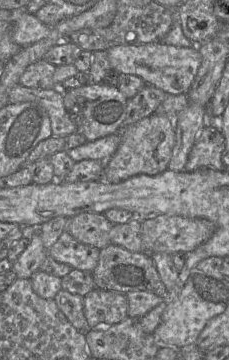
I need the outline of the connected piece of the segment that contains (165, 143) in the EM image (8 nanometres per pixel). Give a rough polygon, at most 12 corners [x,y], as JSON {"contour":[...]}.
{"contour":[[152,114],[121,129],[103,180],[168,168],[176,117]]}

